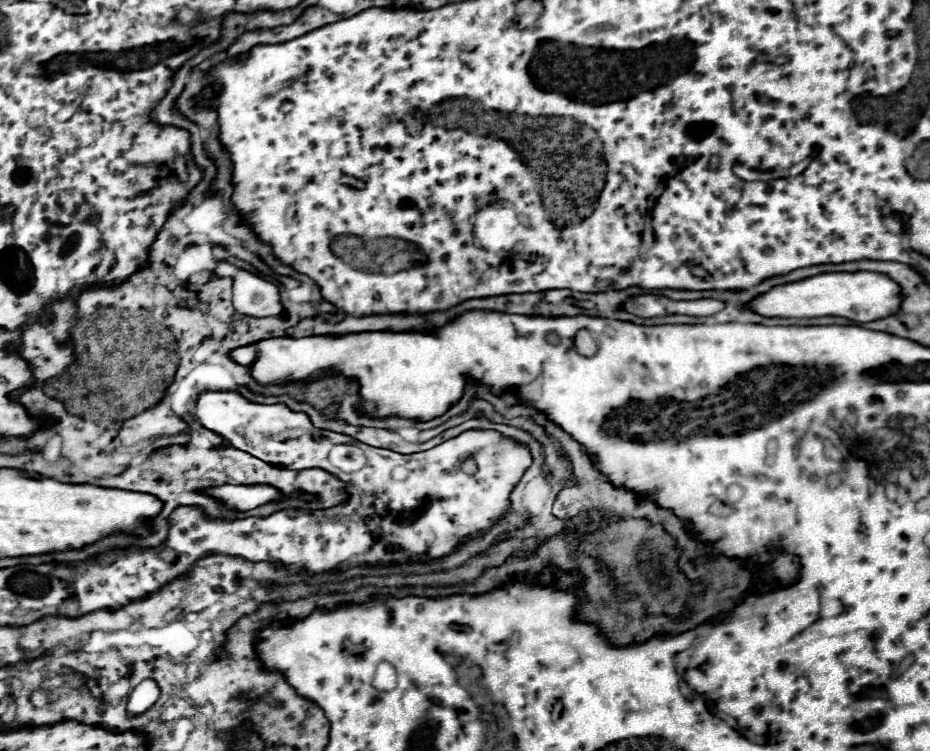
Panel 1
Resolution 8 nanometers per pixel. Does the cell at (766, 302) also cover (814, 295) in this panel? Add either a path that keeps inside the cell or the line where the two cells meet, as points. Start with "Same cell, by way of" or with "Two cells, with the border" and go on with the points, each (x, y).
Same cell, by way of (791, 298)

